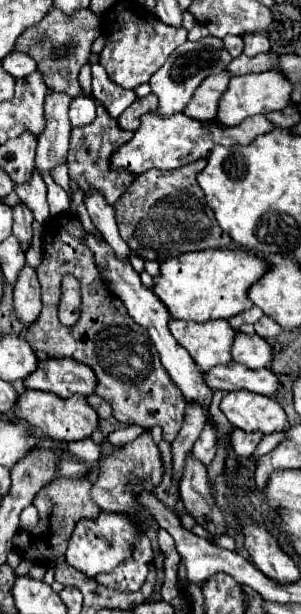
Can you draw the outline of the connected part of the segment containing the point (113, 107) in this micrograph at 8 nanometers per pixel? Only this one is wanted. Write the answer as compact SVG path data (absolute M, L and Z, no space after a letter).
M98 63L92 65L92 95L104 105L108 115L114 119L118 119L120 113L136 99L134 91L110 81L110 77L106 77L104 67Z

